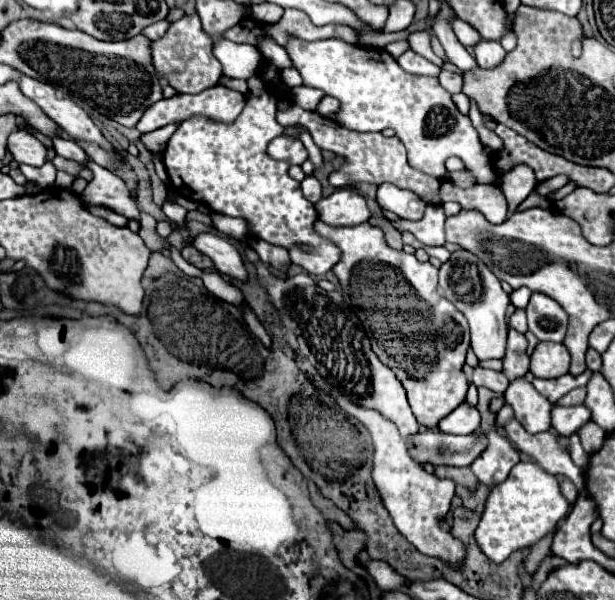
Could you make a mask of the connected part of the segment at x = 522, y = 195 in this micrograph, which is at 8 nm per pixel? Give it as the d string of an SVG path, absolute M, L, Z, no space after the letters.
M519 164L502 176L500 189L508 202L508 214L511 216L536 186L533 170L525 164Z

